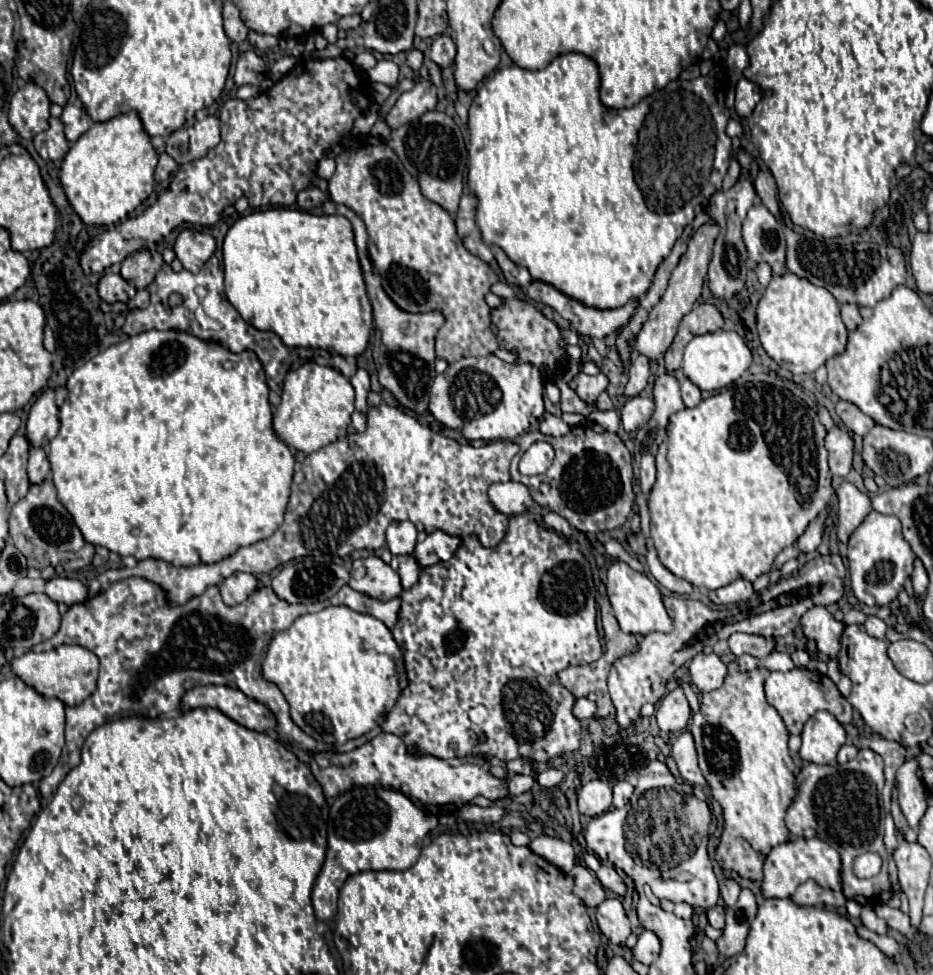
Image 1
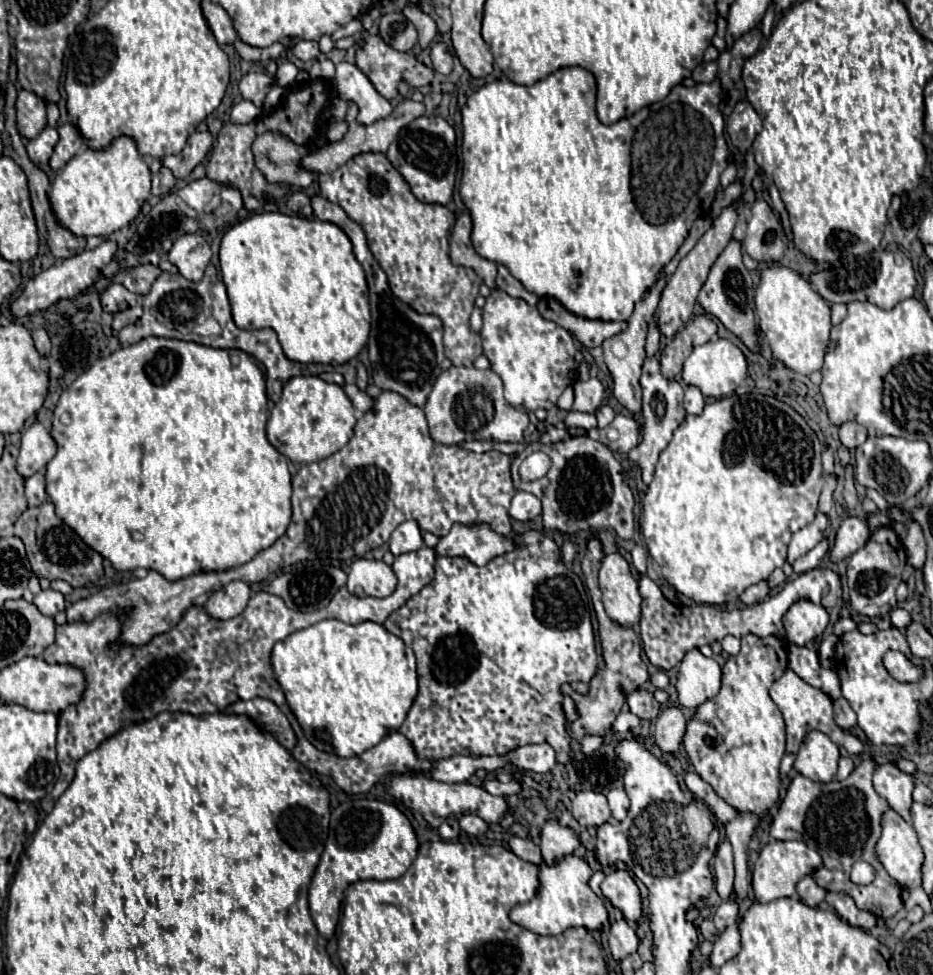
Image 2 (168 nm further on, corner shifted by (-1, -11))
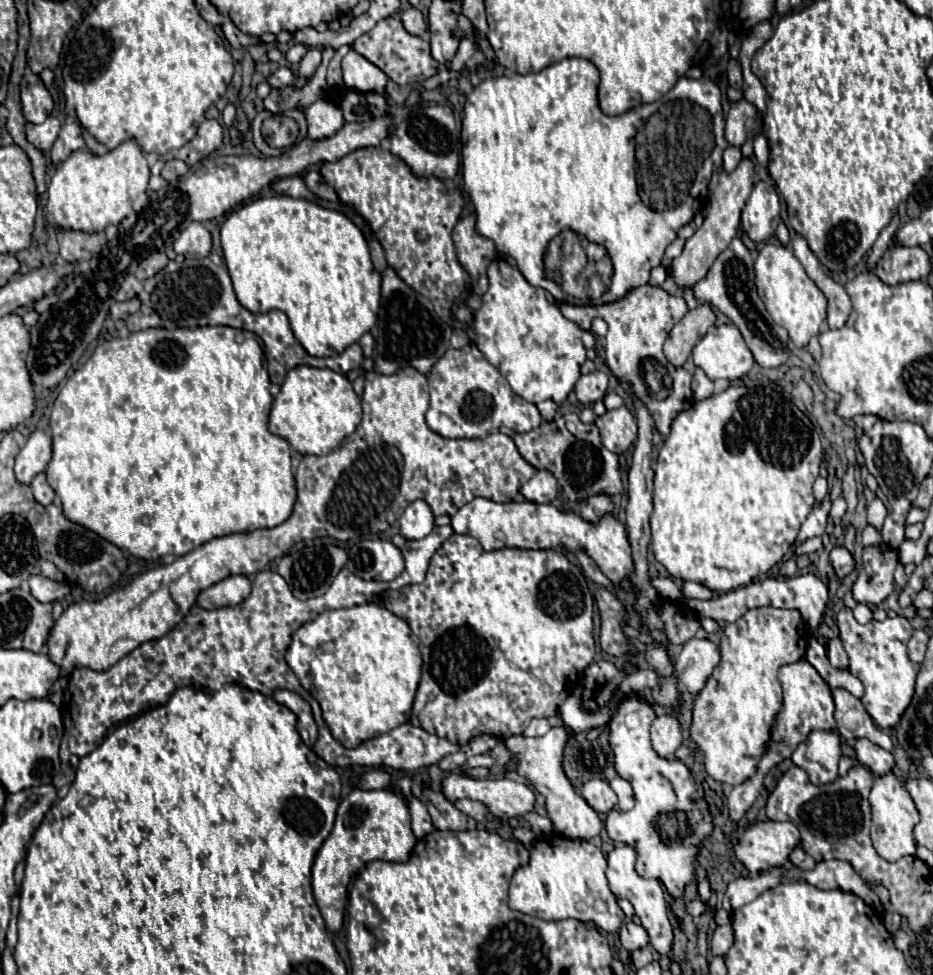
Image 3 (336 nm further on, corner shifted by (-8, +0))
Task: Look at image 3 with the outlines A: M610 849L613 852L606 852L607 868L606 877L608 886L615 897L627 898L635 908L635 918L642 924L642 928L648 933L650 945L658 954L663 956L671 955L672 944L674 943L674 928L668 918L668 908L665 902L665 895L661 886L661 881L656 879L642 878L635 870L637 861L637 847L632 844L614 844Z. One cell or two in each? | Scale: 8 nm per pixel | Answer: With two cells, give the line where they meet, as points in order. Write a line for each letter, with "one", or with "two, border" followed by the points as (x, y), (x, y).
A: one

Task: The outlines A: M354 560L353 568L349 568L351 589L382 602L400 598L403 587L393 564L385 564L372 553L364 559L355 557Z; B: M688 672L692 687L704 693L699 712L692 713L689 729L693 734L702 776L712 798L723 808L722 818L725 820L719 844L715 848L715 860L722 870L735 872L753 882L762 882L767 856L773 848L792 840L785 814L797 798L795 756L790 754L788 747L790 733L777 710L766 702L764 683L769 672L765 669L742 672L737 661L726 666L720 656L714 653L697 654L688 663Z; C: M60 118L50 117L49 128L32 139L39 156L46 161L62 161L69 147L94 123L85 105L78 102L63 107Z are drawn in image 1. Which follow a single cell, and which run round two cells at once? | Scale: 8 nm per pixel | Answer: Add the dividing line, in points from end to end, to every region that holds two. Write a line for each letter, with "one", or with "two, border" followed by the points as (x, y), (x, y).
A: one
B: two, border (727, 666), (726, 676), (722, 684), (716, 689), (704, 693)
C: two, border (60, 118), (64, 126), (64, 135), (70, 144)

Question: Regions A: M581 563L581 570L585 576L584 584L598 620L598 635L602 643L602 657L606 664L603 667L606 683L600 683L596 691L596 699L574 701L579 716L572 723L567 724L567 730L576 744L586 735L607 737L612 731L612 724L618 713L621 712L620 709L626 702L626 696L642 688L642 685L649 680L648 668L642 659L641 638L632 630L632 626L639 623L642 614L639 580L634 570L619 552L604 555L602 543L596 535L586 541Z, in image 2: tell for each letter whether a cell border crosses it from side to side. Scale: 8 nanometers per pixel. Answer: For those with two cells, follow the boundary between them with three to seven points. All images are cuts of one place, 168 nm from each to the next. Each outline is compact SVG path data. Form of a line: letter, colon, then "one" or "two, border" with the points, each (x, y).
A: two, border (604, 555), (599, 561), (597, 572), (601, 602), (605, 612), (611, 618), (631, 628)

